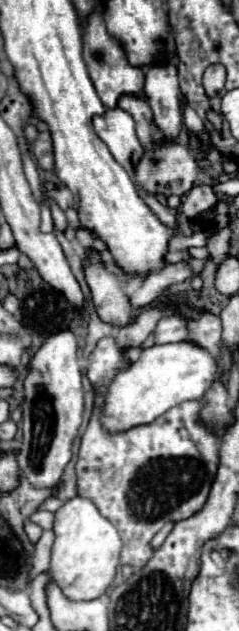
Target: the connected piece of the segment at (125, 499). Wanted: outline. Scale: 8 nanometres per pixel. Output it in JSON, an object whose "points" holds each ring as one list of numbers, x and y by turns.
{"points":[[113,337,101,339,87,357,87,377,97,397,89,427,81,437,75,471,77,493,95,501,101,515,117,527,123,541,121,563,141,569,153,553,149,547,151,537,167,521,177,523,203,509,219,465,219,441,199,423,201,401,185,401,149,425,133,427,119,435,107,435,101,429,97,411,103,405,109,381,125,367,123,351,117,349]]}

